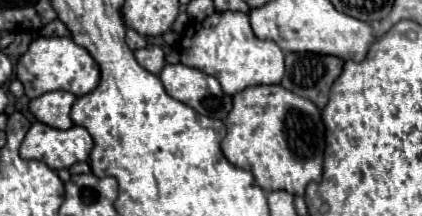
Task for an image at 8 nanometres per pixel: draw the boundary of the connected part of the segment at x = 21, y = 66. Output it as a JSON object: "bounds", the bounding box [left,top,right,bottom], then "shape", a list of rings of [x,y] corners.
{"bounds":[16,37,100,99],"shape":[[[38,37],[18,59],[16,77],[24,83],[26,95],[30,99],[56,89],[64,89],[74,93],[76,97],[82,97],[96,89],[100,81],[100,69],[92,55],[84,47],[76,45],[70,37]]]}

